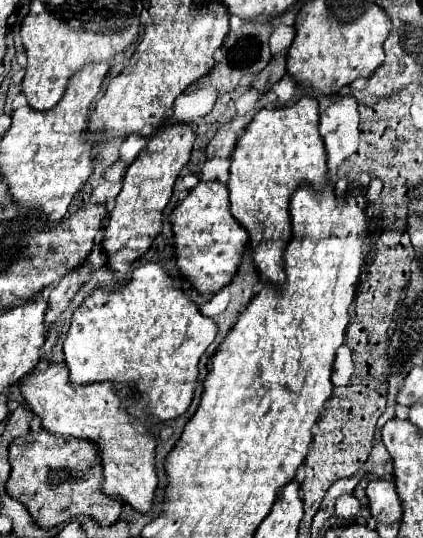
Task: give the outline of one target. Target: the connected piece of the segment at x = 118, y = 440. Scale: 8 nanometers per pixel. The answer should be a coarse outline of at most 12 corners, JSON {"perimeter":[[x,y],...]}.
{"perimeter":[[64,363],[20,381],[54,435],[100,445],[102,491],[150,513],[156,439],[116,383]]}

